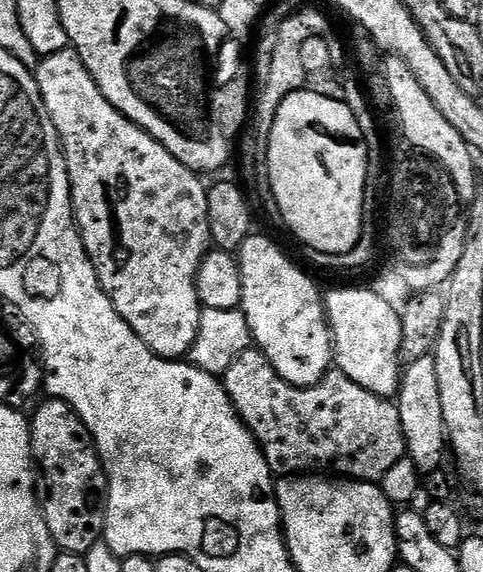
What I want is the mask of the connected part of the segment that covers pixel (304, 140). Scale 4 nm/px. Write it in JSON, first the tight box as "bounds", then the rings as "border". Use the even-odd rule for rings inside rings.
{"bounds":[264,92,368,254],"border":[[[293,92],[279,106],[264,145],[269,188],[285,224],[306,244],[323,254],[347,254],[359,242],[368,172],[368,150],[344,100],[314,92]]]}

